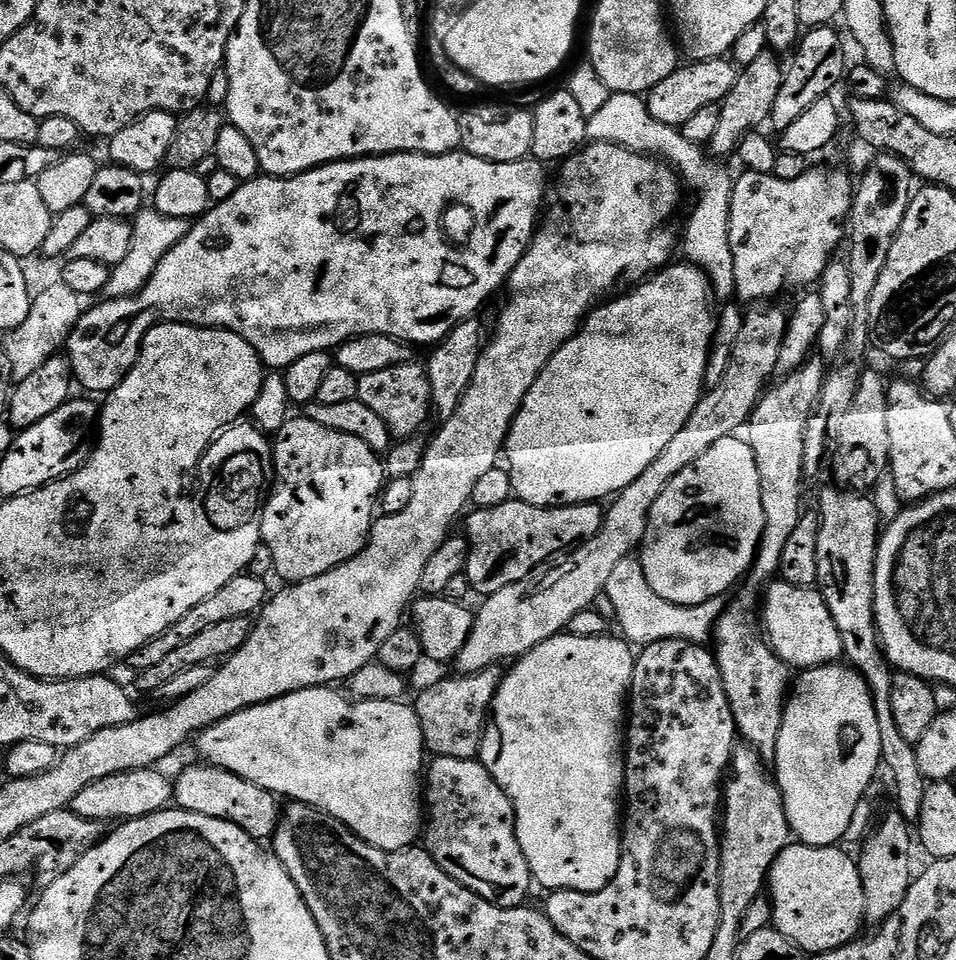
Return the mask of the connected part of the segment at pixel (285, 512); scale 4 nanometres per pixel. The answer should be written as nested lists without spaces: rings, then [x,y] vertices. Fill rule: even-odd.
[[[289,418],[282,426],[280,432],[275,433],[274,459],[274,483],[264,505],[264,513],[261,515],[260,539],[263,544],[270,546],[270,554],[274,554],[275,575],[277,577],[281,576],[284,582],[299,582],[310,578],[318,578],[322,574],[342,566],[347,560],[358,555],[366,546],[368,535],[372,532],[372,525],[378,516],[378,501],[386,483],[384,465],[378,453],[370,450],[370,446],[366,442],[362,442],[362,438],[354,438],[350,434],[342,434],[338,430],[327,428],[307,418],[301,418],[301,420]]]

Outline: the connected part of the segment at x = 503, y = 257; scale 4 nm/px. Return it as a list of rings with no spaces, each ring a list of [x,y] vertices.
[[[463,150],[454,152],[447,152],[441,156],[427,156],[421,152],[395,152],[389,156],[362,156],[359,160],[339,160],[333,164],[324,164],[320,168],[315,168],[309,172],[303,172],[297,176],[266,176],[261,175],[254,180],[246,180],[241,183],[238,190],[234,190],[234,194],[230,194],[230,198],[226,198],[226,202],[209,207],[208,211],[200,217],[199,220],[193,223],[190,234],[186,234],[186,238],[182,238],[182,242],[178,242],[178,246],[174,246],[174,250],[170,250],[170,254],[166,254],[166,258],[162,258],[162,262],[158,262],[158,270],[154,270],[154,274],[150,278],[150,282],[146,282],[146,286],[142,286],[142,290],[134,296],[126,296],[118,298],[117,300],[104,300],[100,304],[93,303],[88,311],[84,313],[84,317],[76,323],[72,328],[71,334],[68,336],[68,343],[66,345],[66,355],[68,361],[72,363],[72,371],[75,379],[85,388],[85,393],[96,394],[92,392],[101,392],[107,394],[116,389],[122,382],[122,378],[126,378],[126,374],[134,366],[134,362],[140,353],[140,344],[144,340],[144,335],[148,333],[148,329],[156,324],[192,324],[196,328],[226,328],[229,332],[238,333],[246,342],[250,342],[250,346],[254,346],[254,350],[260,355],[260,359],[264,361],[265,365],[272,370],[283,370],[289,368],[294,362],[298,362],[298,358],[302,358],[305,354],[314,354],[315,352],[323,352],[325,350],[335,349],[337,346],[344,343],[346,340],[352,339],[353,336],[365,336],[366,334],[386,334],[392,336],[396,340],[403,340],[409,345],[417,346],[416,344],[428,344],[427,346],[435,346],[448,335],[452,329],[458,327],[463,320],[473,319],[477,315],[476,312],[496,291],[503,289],[508,282],[508,276],[514,270],[514,266],[518,266],[518,262],[526,254],[528,243],[532,240],[532,235],[537,230],[538,221],[542,216],[542,209],[546,204],[546,192],[544,196],[544,172],[546,172],[545,165],[538,160],[525,158],[514,162],[513,164],[495,164],[494,162],[486,162],[482,158],[474,158]]]

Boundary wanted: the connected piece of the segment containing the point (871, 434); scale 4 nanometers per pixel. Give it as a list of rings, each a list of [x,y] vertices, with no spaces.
[[[861,371],[858,390],[854,394],[854,402],[842,421],[842,431],[838,437],[838,450],[834,461],[835,483],[840,486],[851,486],[863,489],[863,484],[875,485],[889,471],[892,455],[890,454],[890,429],[888,421],[888,386],[889,381],[883,380],[876,372]]]

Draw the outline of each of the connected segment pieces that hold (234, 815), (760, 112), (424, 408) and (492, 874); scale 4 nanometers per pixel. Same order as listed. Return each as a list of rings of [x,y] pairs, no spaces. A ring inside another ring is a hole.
[[[195,763],[180,777],[175,777],[175,803],[194,814],[206,814],[210,818],[230,820],[242,830],[246,830],[246,834],[250,834],[250,838],[255,840],[271,841],[282,817],[282,804],[274,793],[262,790],[262,786],[254,786],[254,782],[246,782],[246,778],[238,774],[215,768],[213,764]]]
[[[769,50],[758,54],[757,60],[743,65],[737,71],[734,90],[726,94],[726,98],[719,103],[722,110],[722,119],[714,138],[710,142],[710,152],[713,157],[725,158],[739,149],[742,138],[746,138],[748,132],[757,131],[760,124],[769,123],[772,111],[774,110],[774,98],[778,98],[778,90],[782,90],[782,82],[786,71],[785,65],[780,65],[781,57]]]
[[[409,362],[395,364],[386,370],[378,370],[374,374],[360,377],[360,395],[358,399],[391,430],[393,437],[407,438],[421,431],[420,427],[433,415],[432,391],[427,367],[423,363]]]
[[[435,757],[426,768],[426,827],[422,844],[427,852],[462,886],[503,908],[518,908],[534,888],[532,871],[522,854],[516,833],[516,815],[510,798],[488,773],[487,763],[479,759]]]

